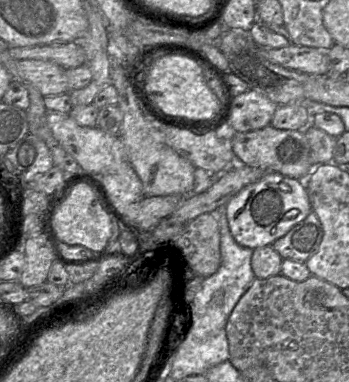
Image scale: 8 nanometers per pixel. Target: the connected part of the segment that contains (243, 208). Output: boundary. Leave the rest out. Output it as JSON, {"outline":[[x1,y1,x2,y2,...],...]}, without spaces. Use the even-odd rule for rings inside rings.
{"outline":[[266,172,261,179,244,187,225,206,232,237,238,245,252,250,271,246,311,211,305,180,293,179,278,172]]}

